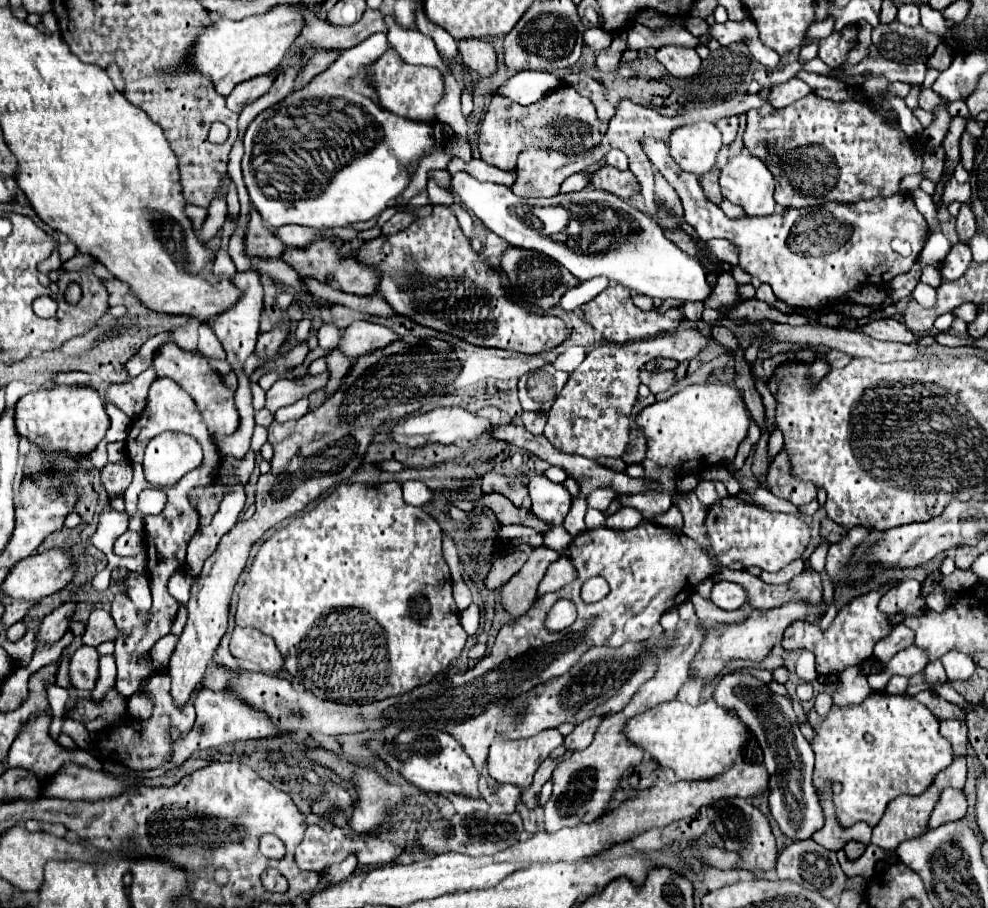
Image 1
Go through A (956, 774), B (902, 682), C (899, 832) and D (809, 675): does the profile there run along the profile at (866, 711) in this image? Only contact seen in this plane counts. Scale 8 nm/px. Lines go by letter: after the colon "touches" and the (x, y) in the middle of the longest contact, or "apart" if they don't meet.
A: touches (942, 769)
B: touches (893, 694)
C: touches (896, 797)
D: apart

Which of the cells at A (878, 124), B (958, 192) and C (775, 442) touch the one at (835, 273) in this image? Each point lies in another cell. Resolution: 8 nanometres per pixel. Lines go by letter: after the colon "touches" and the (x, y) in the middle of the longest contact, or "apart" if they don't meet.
A: touches (839, 202)
B: apart
C: apart

